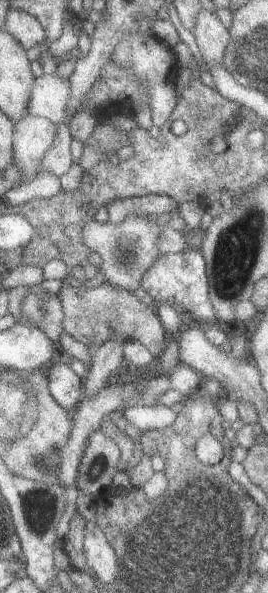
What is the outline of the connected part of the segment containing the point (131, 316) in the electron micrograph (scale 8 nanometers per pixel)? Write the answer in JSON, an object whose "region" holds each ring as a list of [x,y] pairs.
{"region":[[[108,282],[96,288],[64,288],[66,298],[60,290],[60,304],[64,312],[62,328],[64,334],[70,334],[74,340],[82,342],[84,346],[102,346],[106,340],[124,340],[124,342],[140,342],[154,358],[166,346],[166,330],[158,322],[156,304],[144,304],[132,292],[120,290],[110,286]]]}

